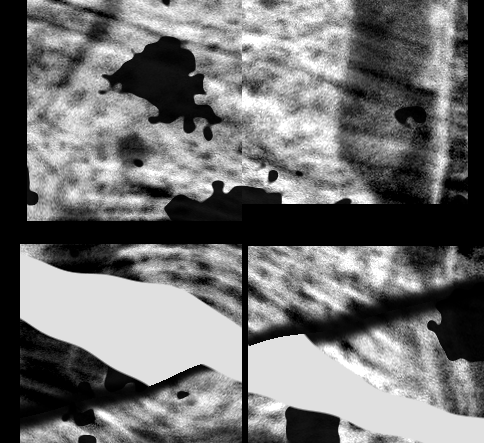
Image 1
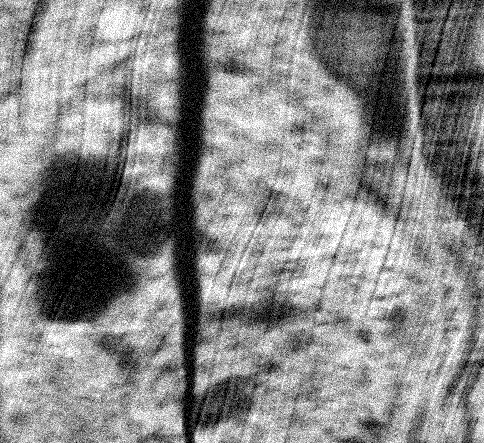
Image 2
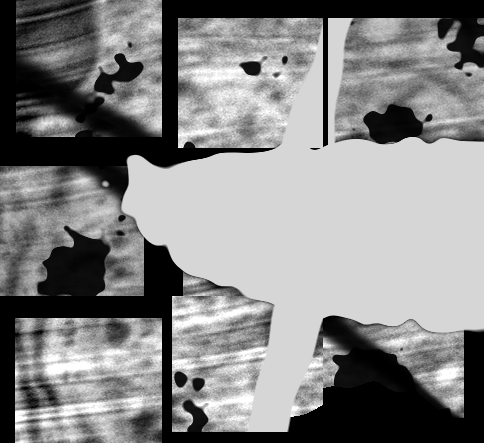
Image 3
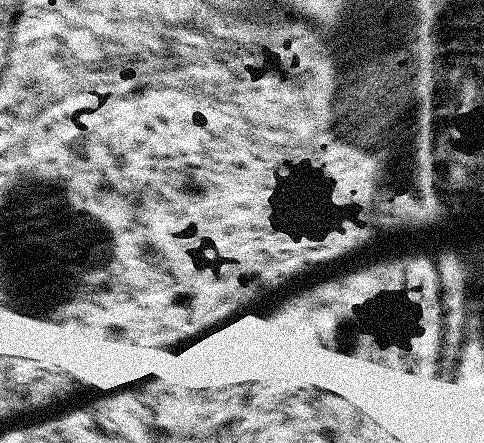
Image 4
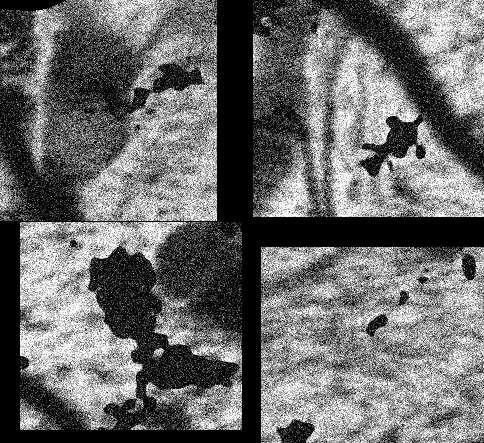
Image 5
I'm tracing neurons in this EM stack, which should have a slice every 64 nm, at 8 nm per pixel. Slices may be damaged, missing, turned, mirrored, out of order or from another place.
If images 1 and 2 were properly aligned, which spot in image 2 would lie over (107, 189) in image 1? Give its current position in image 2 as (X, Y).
(115, 133)

